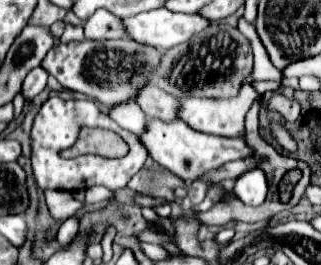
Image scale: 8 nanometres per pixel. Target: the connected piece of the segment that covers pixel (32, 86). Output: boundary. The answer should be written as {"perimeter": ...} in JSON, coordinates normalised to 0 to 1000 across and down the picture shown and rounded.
{"perimeter":[[[128,249],[103,257],[103,264],[78,287],[78,302],[72,302],[72,325],[65,325],[72,370],[78,370],[78,377],[103,377],[103,370],[140,332],[146,287],[153,287],[153,279],[146,279]]]}

